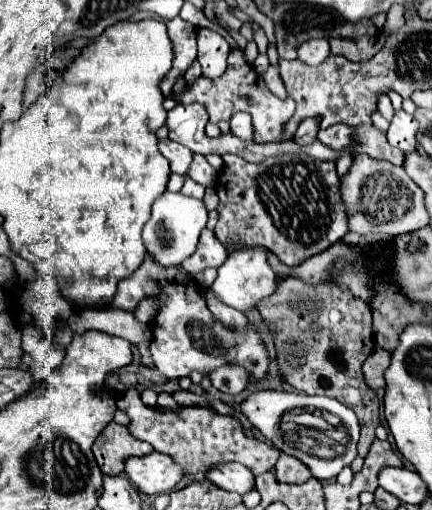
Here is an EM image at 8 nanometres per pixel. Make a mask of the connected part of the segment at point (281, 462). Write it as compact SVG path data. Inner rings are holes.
M280 454L276 462L276 478L278 482L284 482L284 484L304 484L310 480L310 470L302 466L300 460L288 454Z

